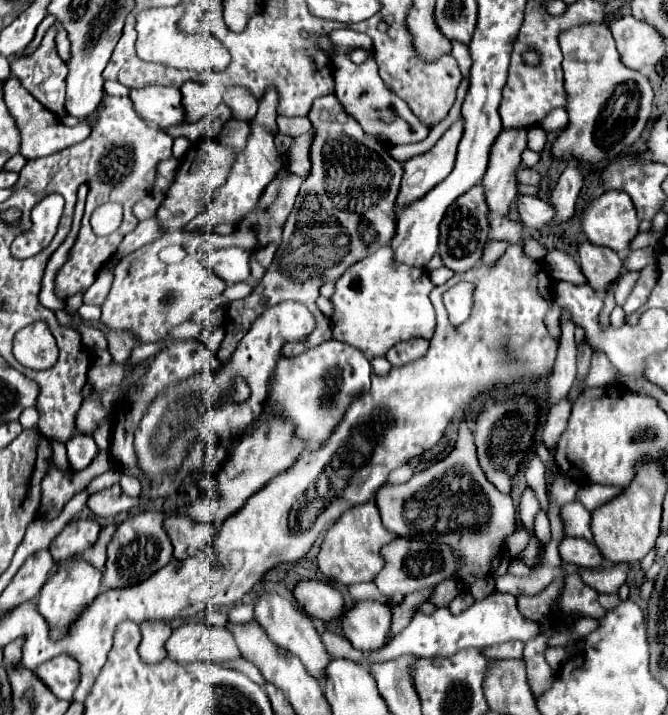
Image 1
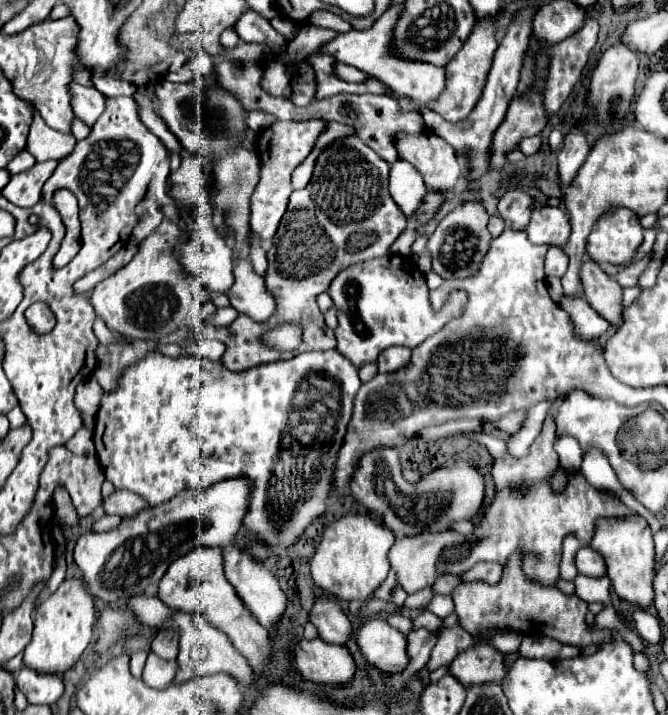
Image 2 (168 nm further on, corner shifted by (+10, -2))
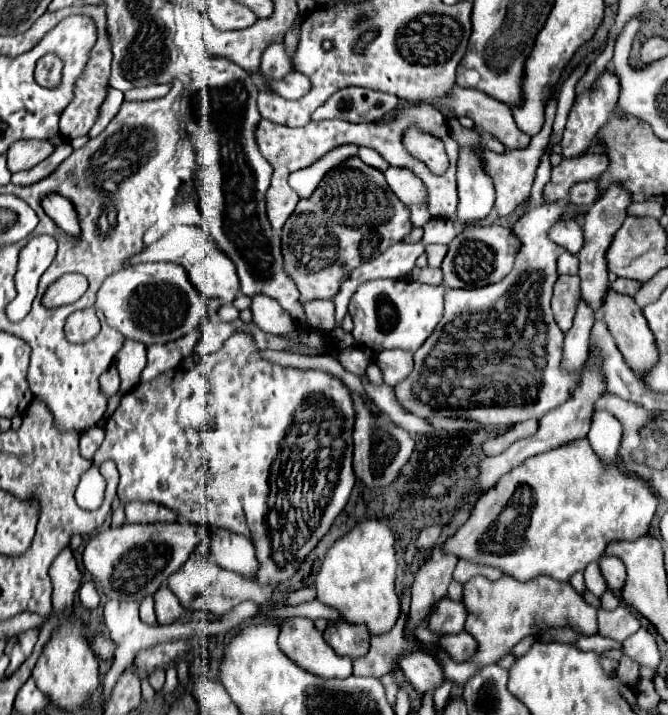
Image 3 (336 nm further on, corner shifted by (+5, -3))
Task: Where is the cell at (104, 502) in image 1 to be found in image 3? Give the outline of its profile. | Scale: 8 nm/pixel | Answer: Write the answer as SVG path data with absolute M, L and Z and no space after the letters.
M129 502L125 504L125 516L127 516L127 522L173 522L177 520L177 514L173 510L167 510L165 506L159 506L155 502Z

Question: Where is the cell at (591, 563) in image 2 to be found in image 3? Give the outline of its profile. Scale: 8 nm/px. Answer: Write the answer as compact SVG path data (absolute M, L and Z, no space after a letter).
M603 556L599 560L599 570L611 590L621 590L625 584L625 564L615 556Z

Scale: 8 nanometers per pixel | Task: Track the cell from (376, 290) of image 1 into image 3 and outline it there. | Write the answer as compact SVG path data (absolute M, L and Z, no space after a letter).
M379 278L363 282L349 302L355 348L361 348L371 356L387 348L403 348L415 352L443 318L443 294L445 286L419 284L411 280Z

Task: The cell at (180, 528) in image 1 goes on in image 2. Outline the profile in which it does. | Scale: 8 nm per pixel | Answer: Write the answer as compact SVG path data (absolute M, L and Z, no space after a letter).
M204 547L192 549L188 555L174 561L158 587L158 599L168 607L182 611L198 611L210 625L220 629L230 637L234 647L248 659L254 671L262 671L264 663L272 659L272 647L268 639L268 631L256 621L256 617L244 607L236 589L228 583L222 573L222 549L220 547Z

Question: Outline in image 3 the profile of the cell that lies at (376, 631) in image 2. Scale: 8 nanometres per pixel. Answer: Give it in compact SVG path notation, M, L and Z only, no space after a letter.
M419 648L401 656L397 662L397 668L405 674L405 678L413 684L413 688L419 694L435 690L445 680L443 672L441 672L439 664L433 660L433 656Z

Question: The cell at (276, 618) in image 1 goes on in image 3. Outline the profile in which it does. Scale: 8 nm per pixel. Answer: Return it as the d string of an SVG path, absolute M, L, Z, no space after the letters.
M215 528L209 536L211 560L225 570L237 572L249 580L257 578L259 560L255 558L255 546L249 538L231 530Z

